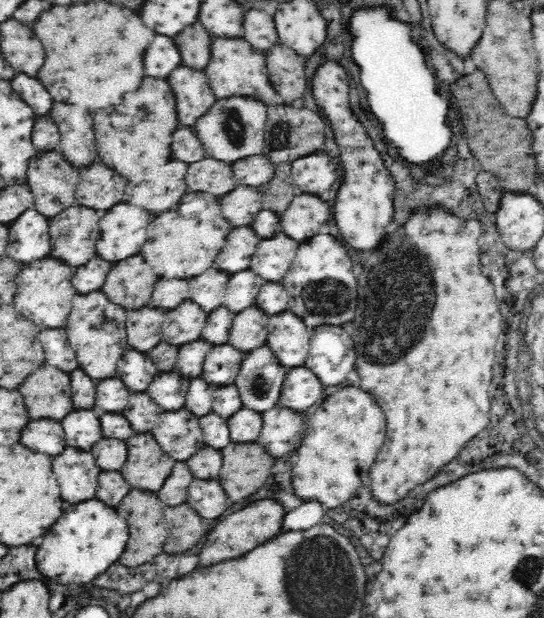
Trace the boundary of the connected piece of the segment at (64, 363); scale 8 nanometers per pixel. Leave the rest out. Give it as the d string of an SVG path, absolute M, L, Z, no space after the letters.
M52 328L52 330L44 330L40 332L38 340L44 346L46 352L46 362L58 368L68 370L76 370L78 362L76 362L76 353L68 338L66 338L66 330L64 328Z

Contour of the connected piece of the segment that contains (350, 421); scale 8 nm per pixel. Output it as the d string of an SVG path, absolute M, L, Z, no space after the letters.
M344 388L326 398L306 422L306 434L292 468L292 488L298 498L316 500L328 508L344 504L360 486L376 452L382 448L386 422L380 406L358 388Z

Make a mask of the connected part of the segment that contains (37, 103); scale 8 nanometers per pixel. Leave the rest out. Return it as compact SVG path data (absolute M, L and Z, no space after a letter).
M18 73L11 85L15 92L32 107L36 115L48 115L52 110L54 100L38 80L32 80L26 74Z

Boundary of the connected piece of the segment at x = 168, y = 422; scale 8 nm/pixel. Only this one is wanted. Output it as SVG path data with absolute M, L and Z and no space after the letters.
M186 408L178 412L164 412L160 422L152 428L152 436L164 452L176 460L184 460L196 454L204 444L198 420L200 418Z

